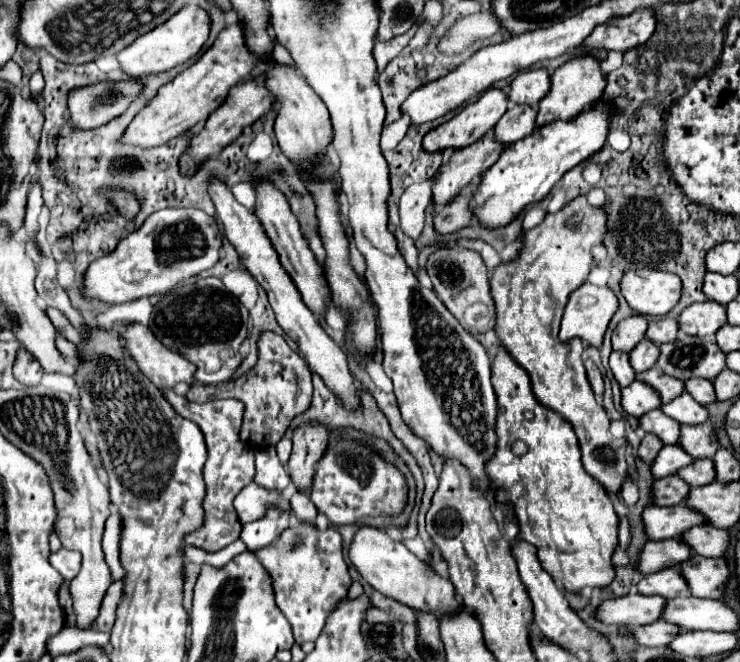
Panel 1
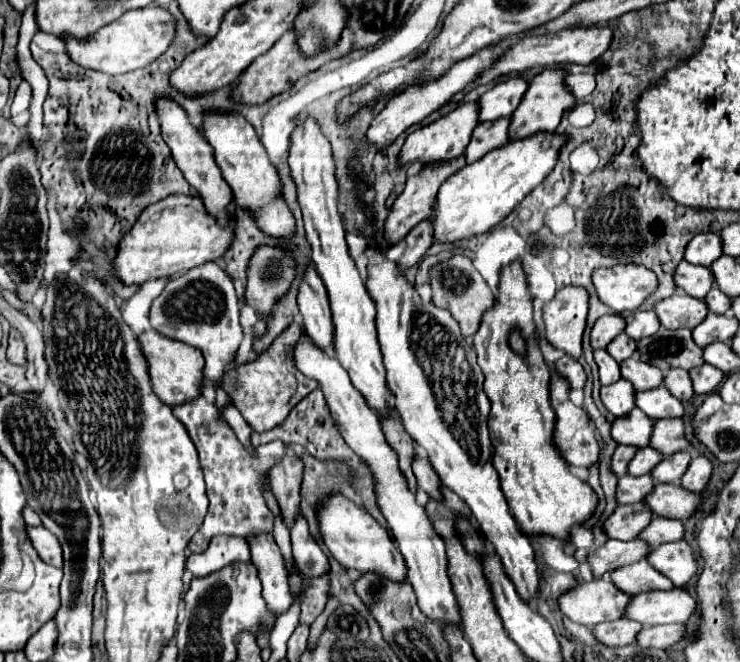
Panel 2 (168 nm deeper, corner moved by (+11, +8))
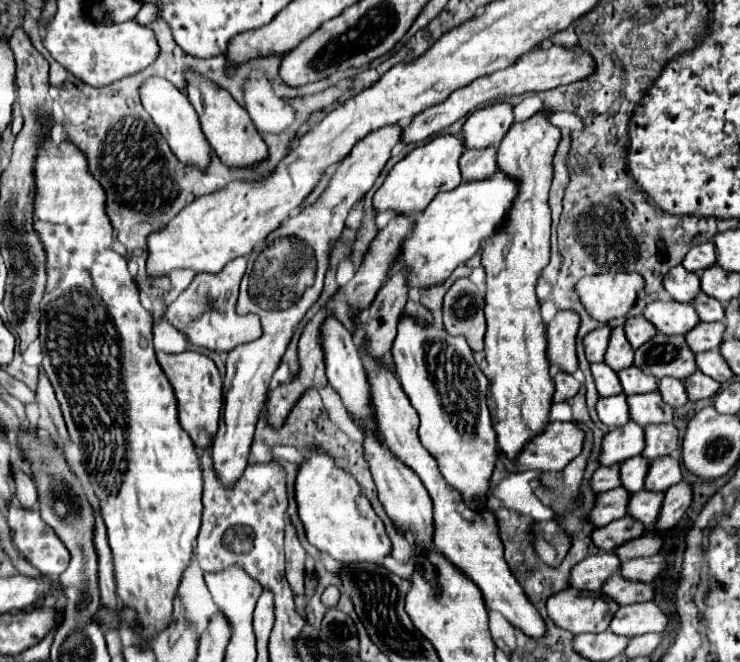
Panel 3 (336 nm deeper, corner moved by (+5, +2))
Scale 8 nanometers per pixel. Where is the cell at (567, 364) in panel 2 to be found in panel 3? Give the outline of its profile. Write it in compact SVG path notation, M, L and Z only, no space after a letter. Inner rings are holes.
M557 372L553 376L553 382L555 382L553 402L565 402L565 400L573 398L577 394L577 390L581 388L581 384L571 374L565 374L565 372Z

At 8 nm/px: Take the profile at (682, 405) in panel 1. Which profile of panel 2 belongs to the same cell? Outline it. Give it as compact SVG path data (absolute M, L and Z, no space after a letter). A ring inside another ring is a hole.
M657 386L647 392L637 392L637 408L641 408L647 416L655 420L685 414L683 404L673 394L669 394L665 386Z

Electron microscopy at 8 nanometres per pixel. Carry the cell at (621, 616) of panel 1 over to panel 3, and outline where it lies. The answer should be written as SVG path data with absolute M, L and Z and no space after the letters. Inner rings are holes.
M575 588L561 590L547 600L547 614L555 626L571 632L599 634L609 628L617 604L607 596L583 596Z

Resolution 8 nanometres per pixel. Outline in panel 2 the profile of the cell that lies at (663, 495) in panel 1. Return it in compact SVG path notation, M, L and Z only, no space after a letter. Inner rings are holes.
M621 476L619 488L617 488L617 500L619 504L631 504L631 502L641 502L649 492L653 492L655 480L653 476Z

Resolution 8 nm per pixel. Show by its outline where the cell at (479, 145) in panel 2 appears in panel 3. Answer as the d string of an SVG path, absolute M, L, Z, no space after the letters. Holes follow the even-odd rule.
M495 148L487 150L465 150L459 158L459 168L463 182L477 182L487 180L497 170L495 162Z

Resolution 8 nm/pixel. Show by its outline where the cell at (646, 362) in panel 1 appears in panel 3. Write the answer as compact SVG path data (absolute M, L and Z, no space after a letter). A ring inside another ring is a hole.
M621 326L611 330L611 338L609 338L609 346L605 350L605 360L603 362L609 368L613 368L615 372L619 372L619 370L633 364L633 348L629 346Z

